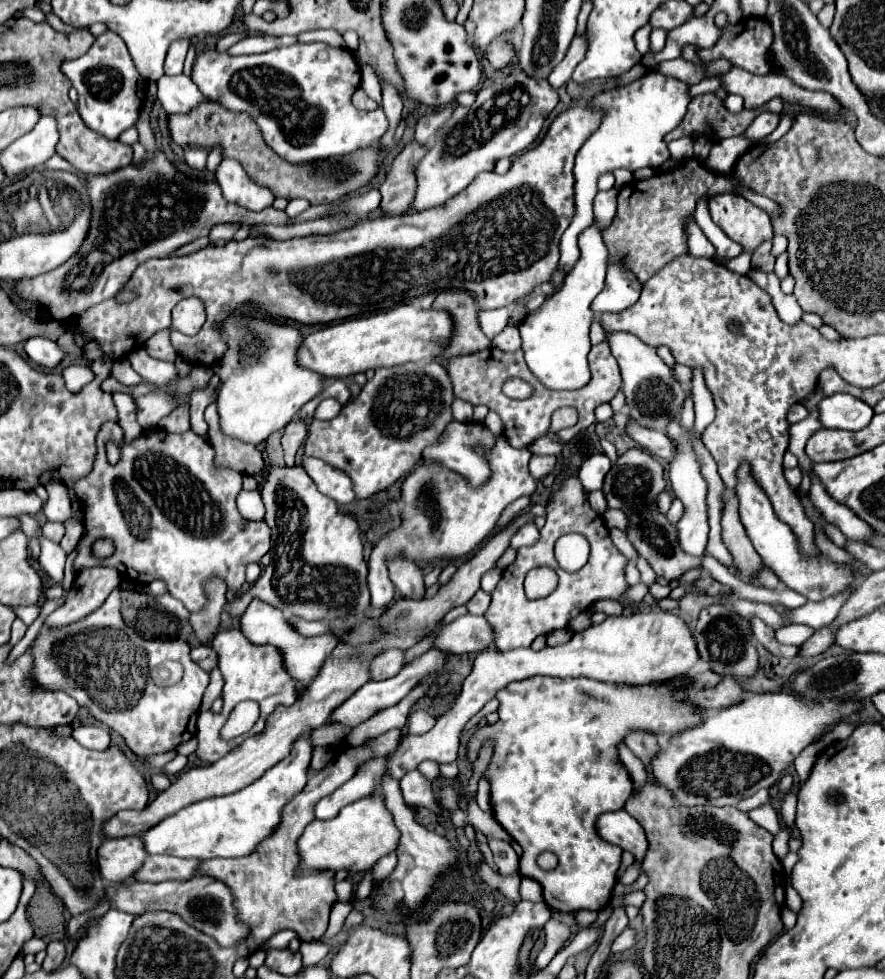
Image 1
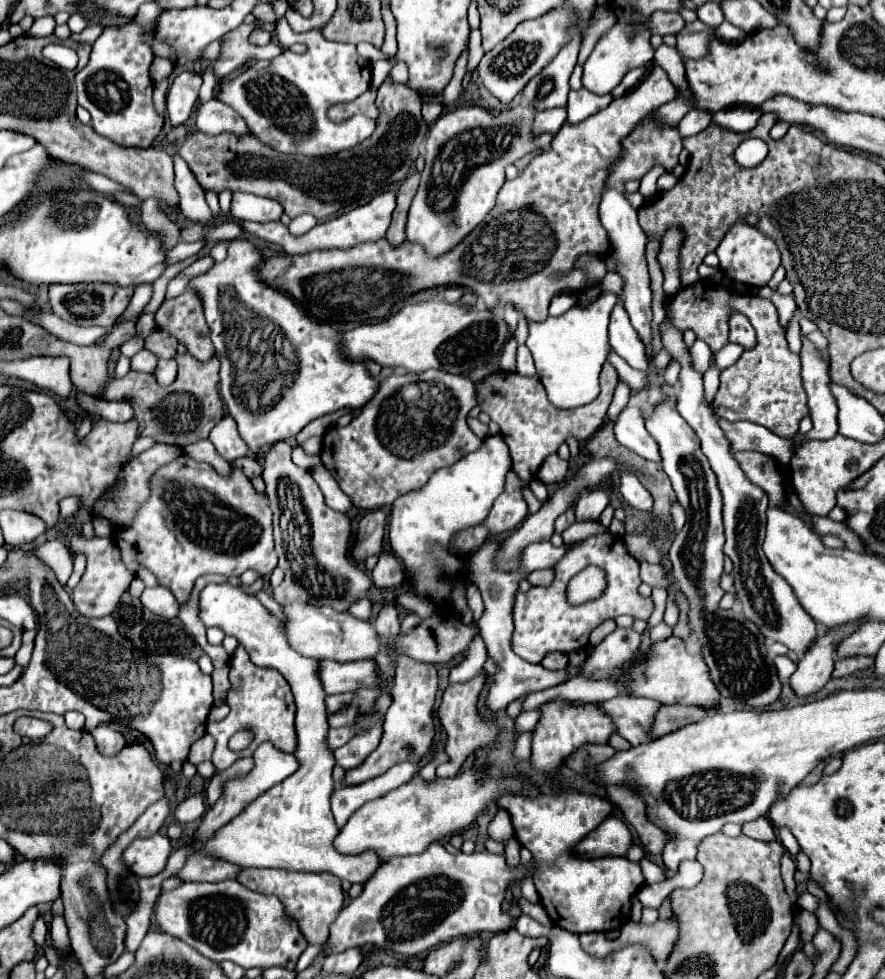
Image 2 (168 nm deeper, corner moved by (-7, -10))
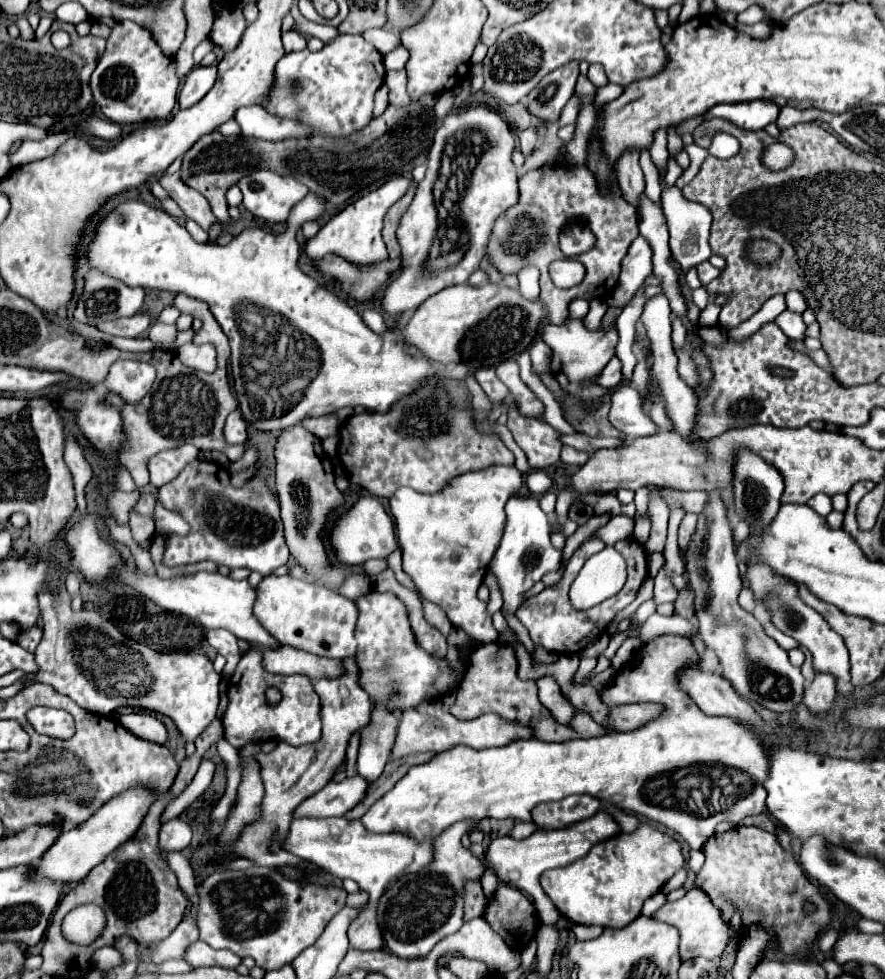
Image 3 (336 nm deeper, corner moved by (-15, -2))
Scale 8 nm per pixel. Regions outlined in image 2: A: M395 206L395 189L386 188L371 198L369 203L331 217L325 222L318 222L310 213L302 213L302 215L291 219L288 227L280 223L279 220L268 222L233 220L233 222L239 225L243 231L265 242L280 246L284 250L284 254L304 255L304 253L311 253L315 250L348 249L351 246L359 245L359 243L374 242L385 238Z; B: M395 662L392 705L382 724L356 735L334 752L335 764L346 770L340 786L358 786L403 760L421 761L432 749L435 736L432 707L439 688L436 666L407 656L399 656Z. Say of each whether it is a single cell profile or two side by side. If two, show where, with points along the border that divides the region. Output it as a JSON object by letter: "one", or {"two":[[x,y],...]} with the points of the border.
{"A":{"two":[[317,221],[311,228],[299,235],[293,235],[288,230],[288,227]]},"B":{"two":[[382,724],[382,733],[378,744],[360,763],[345,769]]}}

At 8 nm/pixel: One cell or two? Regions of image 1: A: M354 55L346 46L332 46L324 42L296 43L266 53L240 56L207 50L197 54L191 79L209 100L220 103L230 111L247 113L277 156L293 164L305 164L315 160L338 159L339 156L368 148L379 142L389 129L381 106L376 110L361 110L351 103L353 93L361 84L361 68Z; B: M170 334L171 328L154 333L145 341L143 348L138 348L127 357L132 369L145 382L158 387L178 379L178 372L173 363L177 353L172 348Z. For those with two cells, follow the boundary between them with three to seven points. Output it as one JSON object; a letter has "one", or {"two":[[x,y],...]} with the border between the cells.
{"A":"one","B":{"two":[[143,348],[149,356],[172,362]]}}

